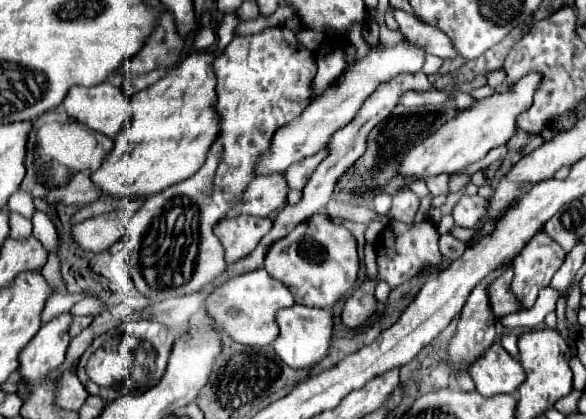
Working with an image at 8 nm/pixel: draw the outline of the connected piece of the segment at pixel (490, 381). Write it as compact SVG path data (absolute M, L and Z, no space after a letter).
M494 343L484 357L480 357L470 367L470 377L476 383L476 391L486 397L500 393L514 393L518 385L526 379L526 371L520 361L516 361L500 343Z

